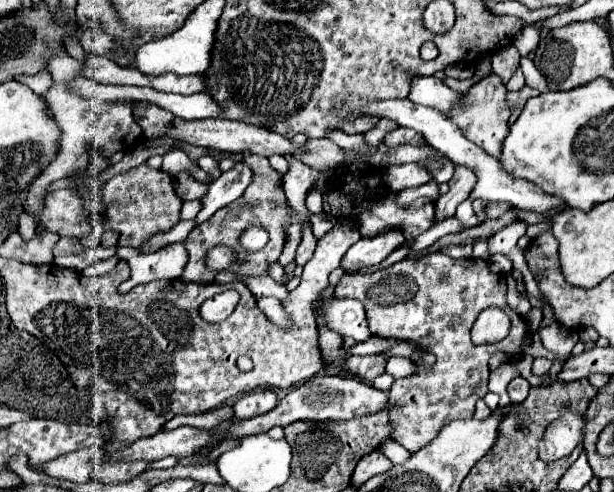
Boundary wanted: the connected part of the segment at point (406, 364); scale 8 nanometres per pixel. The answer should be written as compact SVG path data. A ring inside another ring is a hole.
M391 357L387 361L387 373L391 373L395 379L401 379L405 375L413 375L413 371L415 371L413 361L409 361L405 357Z

